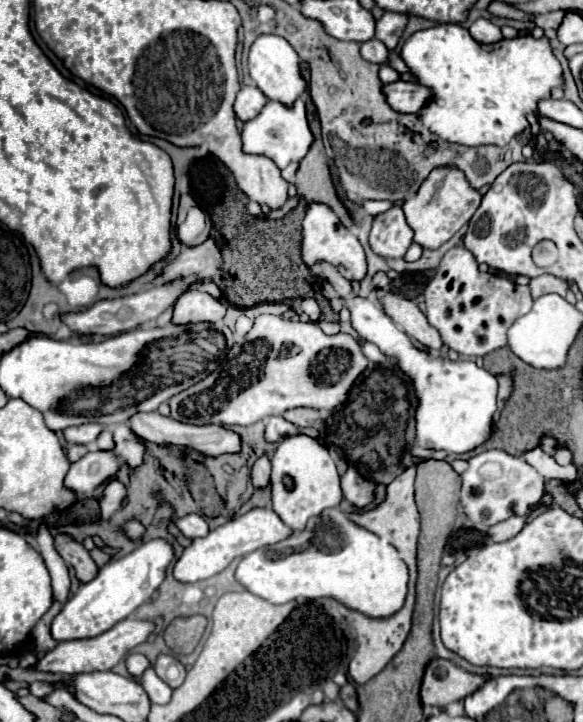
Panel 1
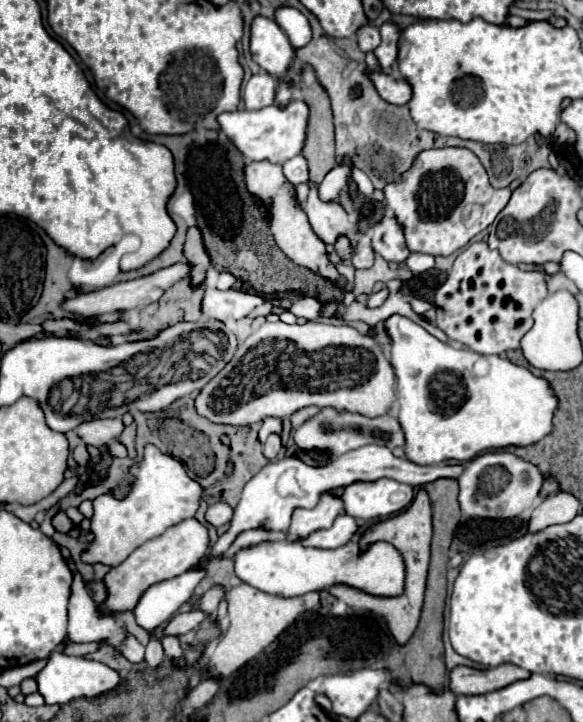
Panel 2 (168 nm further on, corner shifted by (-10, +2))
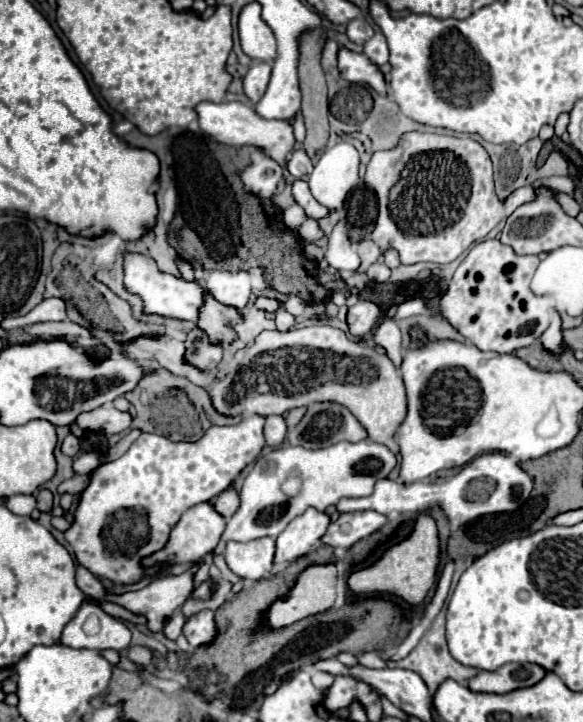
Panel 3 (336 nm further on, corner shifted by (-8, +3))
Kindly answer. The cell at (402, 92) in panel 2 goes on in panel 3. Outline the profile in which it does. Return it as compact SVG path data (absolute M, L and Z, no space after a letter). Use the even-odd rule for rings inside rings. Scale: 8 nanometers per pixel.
M346 47L338 49L338 69L342 79L350 83L366 83L372 89L376 89L380 95L386 95L386 81L380 73L380 69L366 59L364 53L350 51Z

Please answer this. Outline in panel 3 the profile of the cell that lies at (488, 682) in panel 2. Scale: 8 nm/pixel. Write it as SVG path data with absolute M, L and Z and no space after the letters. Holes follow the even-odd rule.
M508 663L500 667L496 673L480 671L476 677L470 679L472 691L484 691L484 693L510 693L514 689L532 687L538 681L542 681L546 675L546 669L534 663Z

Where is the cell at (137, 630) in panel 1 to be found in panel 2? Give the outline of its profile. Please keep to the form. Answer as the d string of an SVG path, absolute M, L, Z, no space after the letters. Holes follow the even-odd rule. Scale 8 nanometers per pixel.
M194 610L194 612L186 612L186 614L176 614L164 628L162 634L164 636L184 636L188 632L192 632L194 628L198 628L198 624L204 620L204 614Z

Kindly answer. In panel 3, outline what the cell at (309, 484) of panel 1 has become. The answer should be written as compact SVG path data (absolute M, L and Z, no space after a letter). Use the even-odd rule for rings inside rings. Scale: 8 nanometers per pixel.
M306 509L298 519L292 519L288 527L276 537L276 555L274 565L288 563L310 551L314 543L322 539L330 523L330 517L316 509Z

